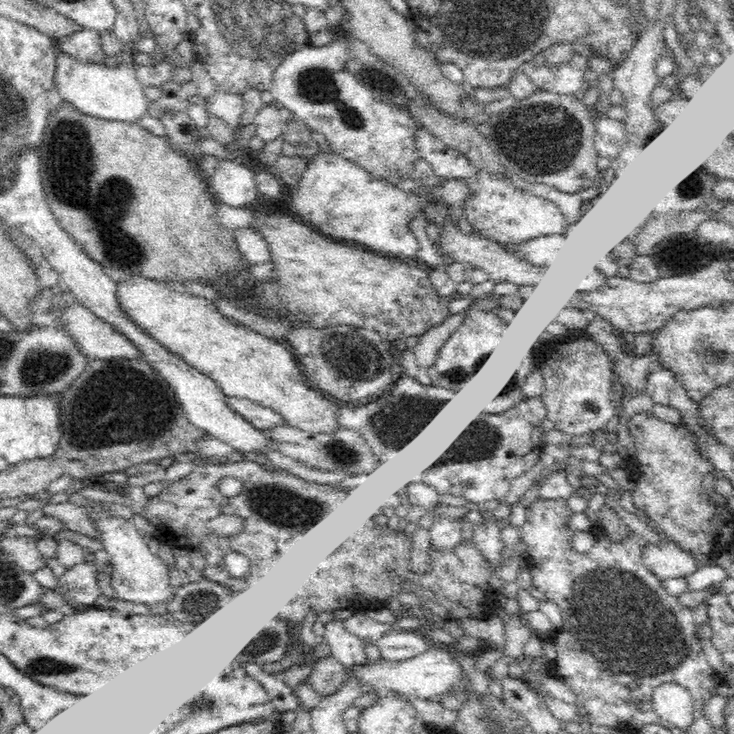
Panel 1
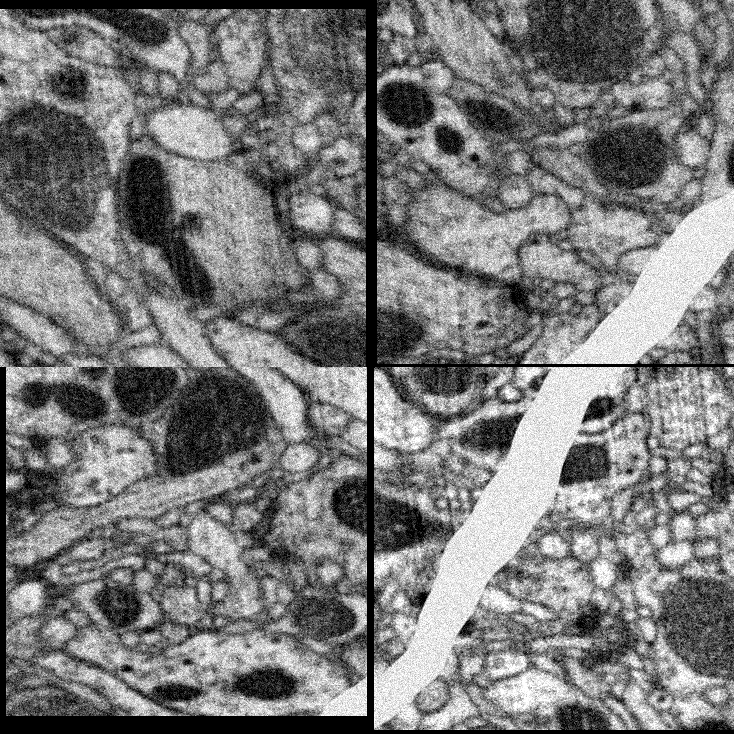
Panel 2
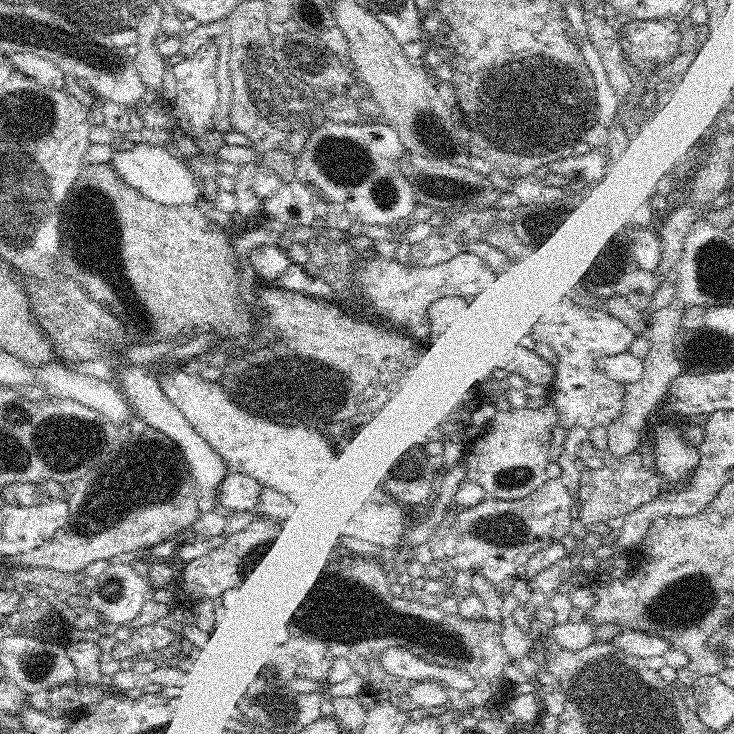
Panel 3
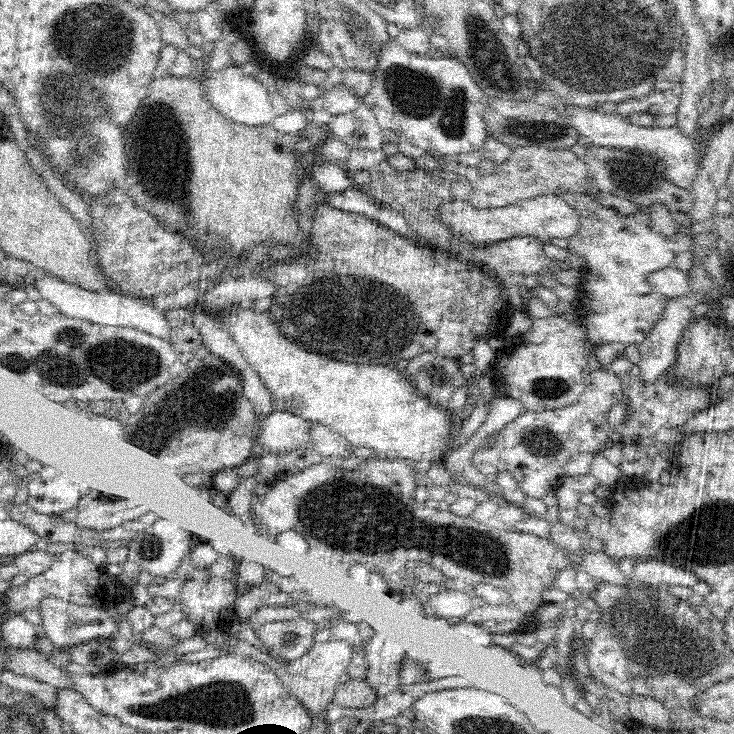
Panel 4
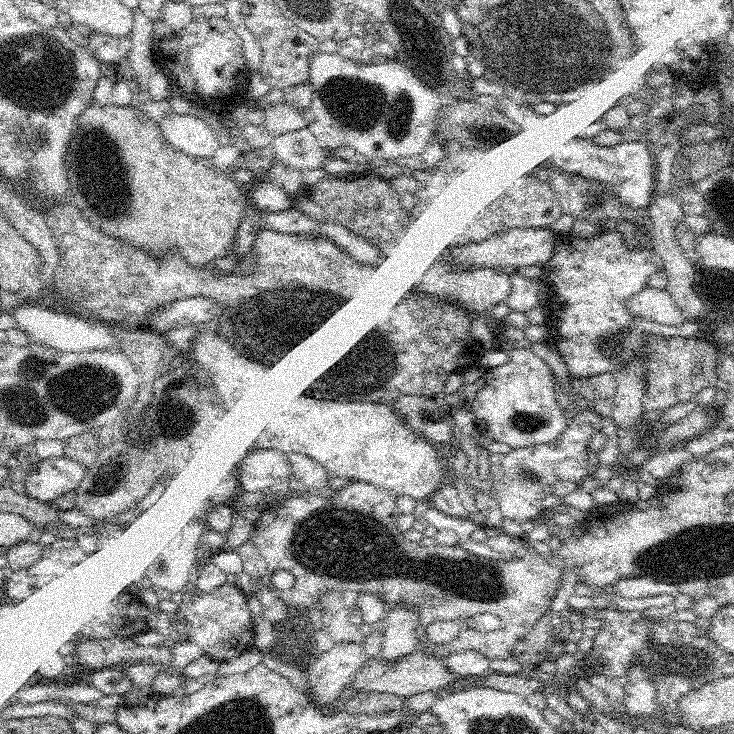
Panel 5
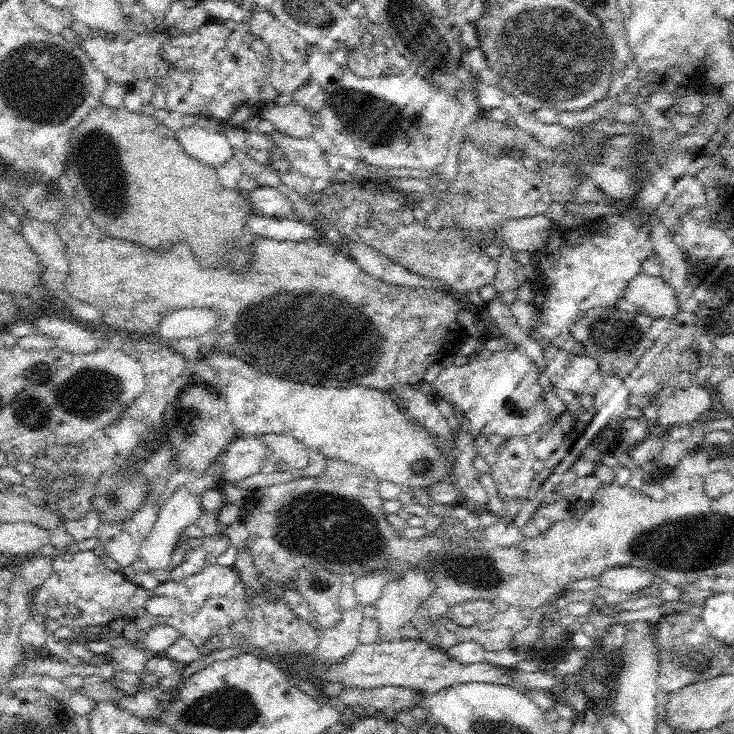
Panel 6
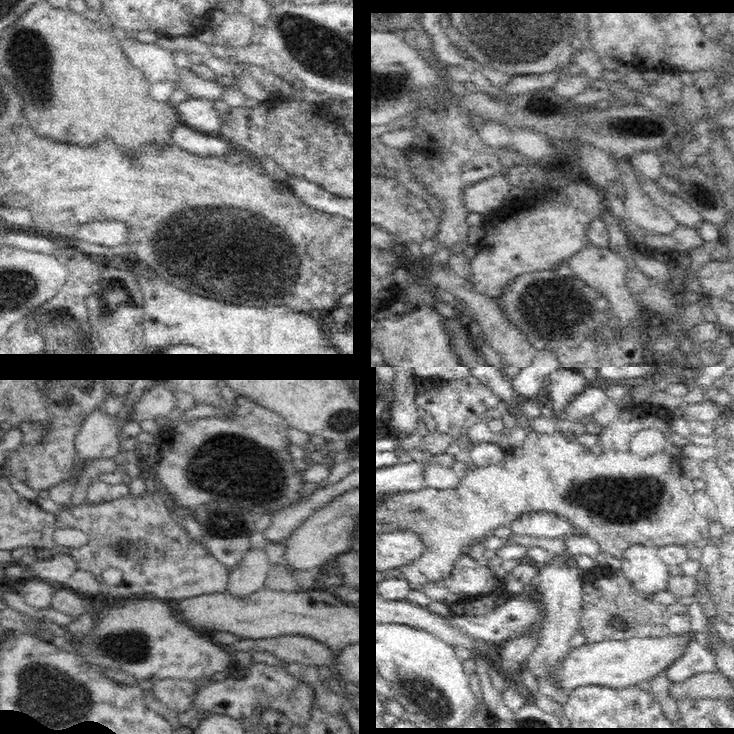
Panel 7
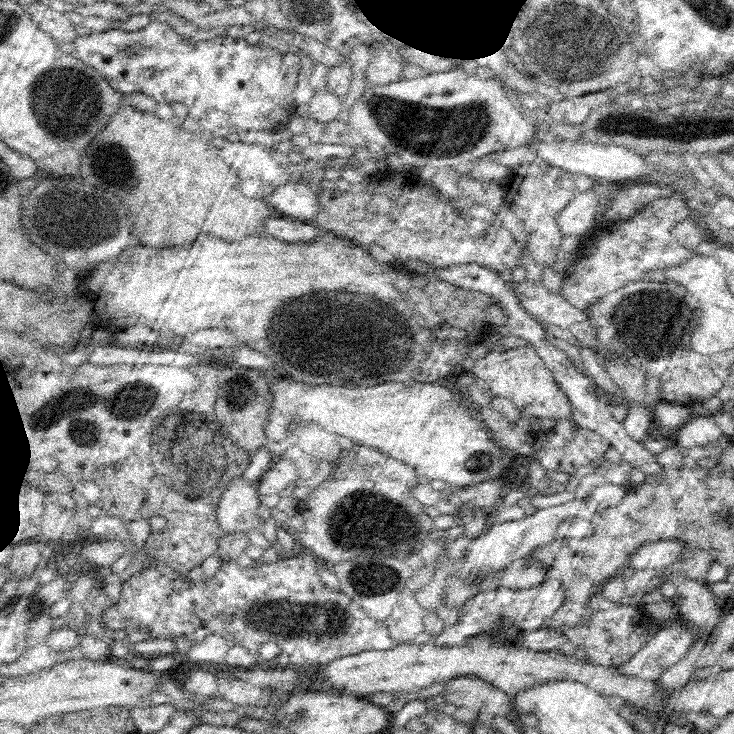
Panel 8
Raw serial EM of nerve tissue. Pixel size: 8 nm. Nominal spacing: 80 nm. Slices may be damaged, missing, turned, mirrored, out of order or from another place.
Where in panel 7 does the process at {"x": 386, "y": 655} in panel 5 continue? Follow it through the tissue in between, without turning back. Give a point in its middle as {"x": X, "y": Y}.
{"x": 328, "y": 532}

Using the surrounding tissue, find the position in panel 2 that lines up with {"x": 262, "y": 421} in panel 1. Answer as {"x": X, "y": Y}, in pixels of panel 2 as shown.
{"x": 350, "y": 426}

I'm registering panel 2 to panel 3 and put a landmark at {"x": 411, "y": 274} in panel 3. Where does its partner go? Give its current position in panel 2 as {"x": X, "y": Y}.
{"x": 491, "y": 217}

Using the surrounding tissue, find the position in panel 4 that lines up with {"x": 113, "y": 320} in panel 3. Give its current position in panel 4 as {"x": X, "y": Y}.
{"x": 178, "y": 255}

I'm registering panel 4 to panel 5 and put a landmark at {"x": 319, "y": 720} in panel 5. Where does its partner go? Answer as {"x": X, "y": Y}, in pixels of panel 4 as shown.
{"x": 306, "y": 708}

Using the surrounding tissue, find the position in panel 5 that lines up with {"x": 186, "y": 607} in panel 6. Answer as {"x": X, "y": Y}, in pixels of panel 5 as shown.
{"x": 199, "y": 622}

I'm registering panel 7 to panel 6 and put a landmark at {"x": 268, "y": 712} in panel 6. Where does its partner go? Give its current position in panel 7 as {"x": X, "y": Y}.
{"x": 166, "y": 653}

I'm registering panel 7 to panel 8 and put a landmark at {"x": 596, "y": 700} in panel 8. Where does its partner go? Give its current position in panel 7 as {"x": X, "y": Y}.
{"x": 445, "y": 653}

